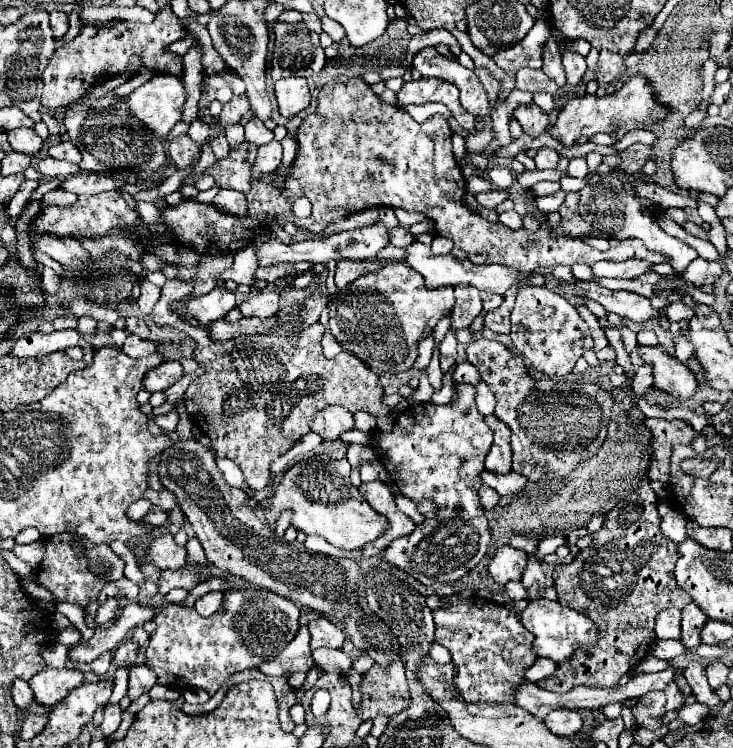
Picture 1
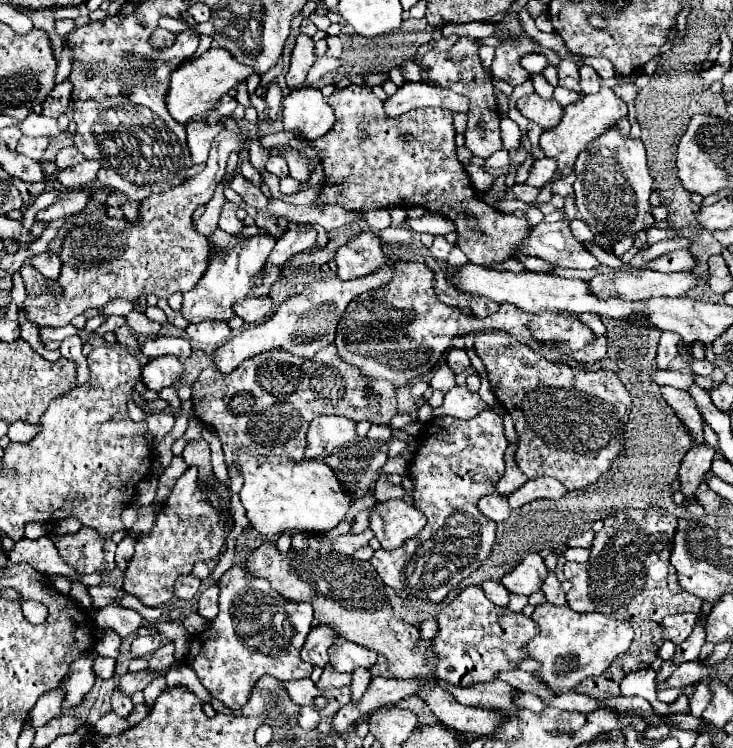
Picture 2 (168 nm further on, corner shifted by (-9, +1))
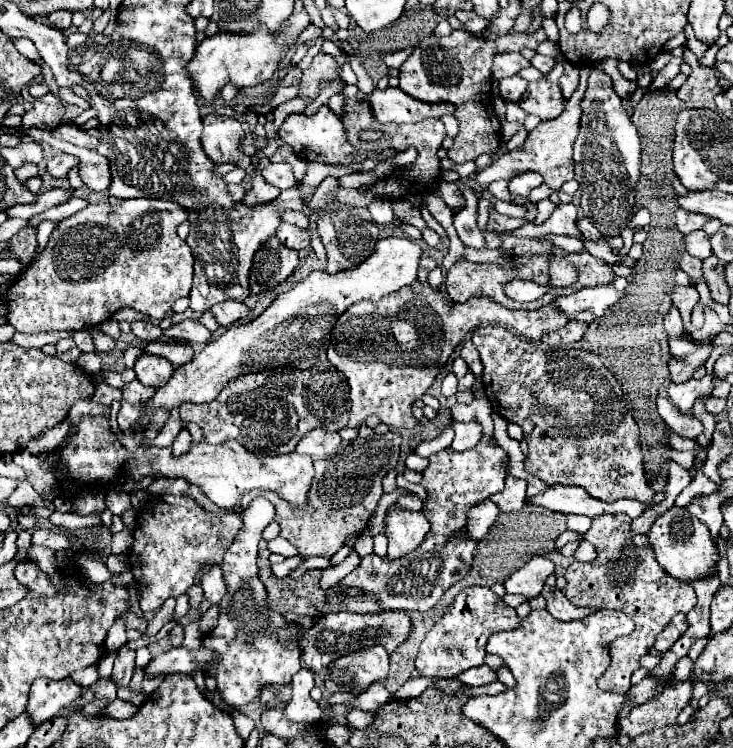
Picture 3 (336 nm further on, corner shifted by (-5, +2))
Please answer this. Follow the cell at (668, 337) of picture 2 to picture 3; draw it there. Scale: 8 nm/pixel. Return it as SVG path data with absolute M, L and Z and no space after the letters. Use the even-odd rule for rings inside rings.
M670 307L668 315L664 317L664 329L666 329L666 333L670 333L670 335L676 335L676 337L682 335L682 331L684 331L684 327L682 327L682 317L680 317L680 311L678 311L676 307Z

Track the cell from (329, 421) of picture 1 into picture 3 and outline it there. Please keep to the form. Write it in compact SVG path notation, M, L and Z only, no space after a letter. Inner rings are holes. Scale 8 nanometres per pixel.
M320 427L320 429L308 431L296 445L296 451L302 455L310 455L314 459L324 459L324 457L334 455L340 443L342 439L338 433L330 433L328 429Z

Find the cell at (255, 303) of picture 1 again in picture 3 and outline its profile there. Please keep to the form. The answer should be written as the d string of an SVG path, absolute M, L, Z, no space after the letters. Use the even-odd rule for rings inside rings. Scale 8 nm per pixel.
M224 301L220 305L214 305L212 315L218 321L220 327L230 327L238 321L244 321L248 317L250 309L242 301Z

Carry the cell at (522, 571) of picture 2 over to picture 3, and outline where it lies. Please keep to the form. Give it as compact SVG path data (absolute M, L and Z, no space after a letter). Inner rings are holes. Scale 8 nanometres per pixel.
M536 555L522 569L512 573L508 581L504 581L504 587L508 593L518 593L524 595L526 599L534 599L540 595L544 581L552 573L554 573L554 563L546 557Z

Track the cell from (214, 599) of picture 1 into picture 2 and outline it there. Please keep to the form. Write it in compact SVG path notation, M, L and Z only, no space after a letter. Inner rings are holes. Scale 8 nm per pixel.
M210 586L198 598L198 614L204 616L206 620L216 618L218 614L218 592L220 592L218 586Z

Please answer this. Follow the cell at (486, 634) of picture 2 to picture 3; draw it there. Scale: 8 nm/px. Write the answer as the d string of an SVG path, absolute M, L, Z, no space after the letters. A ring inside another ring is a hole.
M468 587L456 597L450 611L430 629L430 633L422 641L416 657L416 667L428 677L456 677L458 673L484 663L484 647L490 635L498 631L510 631L518 623L520 619L516 611L488 587Z

